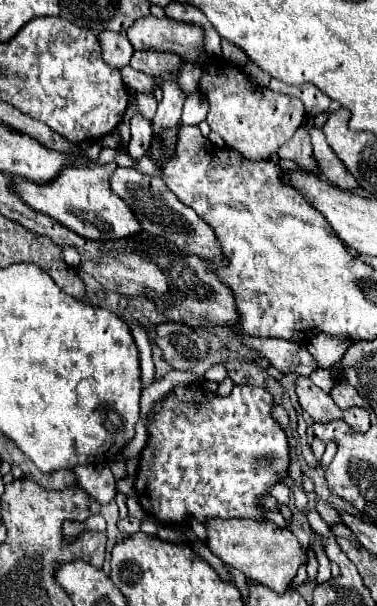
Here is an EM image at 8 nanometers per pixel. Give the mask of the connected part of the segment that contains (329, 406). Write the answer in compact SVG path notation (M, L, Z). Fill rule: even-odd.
M309 378L297 380L297 398L301 408L315 420L315 422L329 422L335 418L341 418L341 410L335 406L329 394L325 394L321 388L317 388Z

